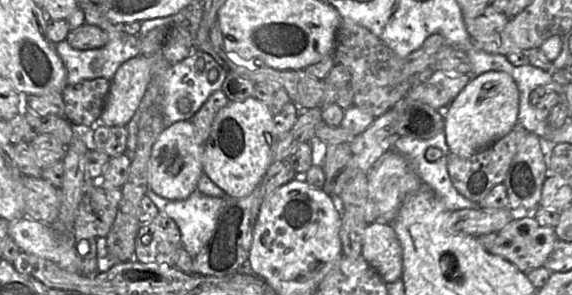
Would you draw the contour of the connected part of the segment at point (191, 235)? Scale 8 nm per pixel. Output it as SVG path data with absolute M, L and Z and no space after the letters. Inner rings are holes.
M147 188L145 195L160 213L175 221L181 234L182 247L195 257L212 237L224 198L210 197L194 191L183 200L168 200Z

